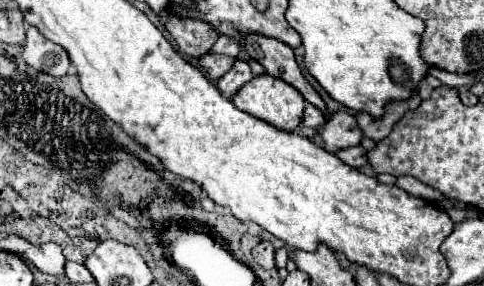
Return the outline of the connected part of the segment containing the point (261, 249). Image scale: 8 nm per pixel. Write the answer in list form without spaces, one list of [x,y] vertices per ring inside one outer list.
[[[268,241],[258,243],[258,245],[252,249],[252,255],[254,255],[254,259],[256,259],[256,263],[258,263],[260,267],[264,267],[264,269],[274,269],[274,267],[276,267],[272,243],[268,243]]]

